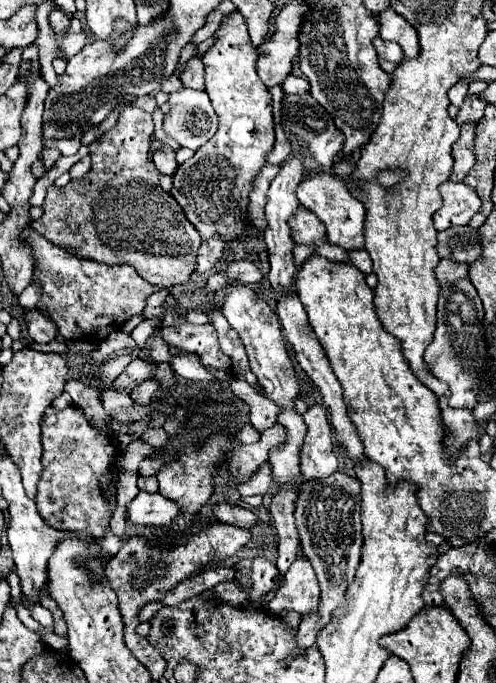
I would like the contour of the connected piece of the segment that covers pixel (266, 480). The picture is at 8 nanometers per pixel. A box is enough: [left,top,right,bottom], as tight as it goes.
[240,462,274,496]

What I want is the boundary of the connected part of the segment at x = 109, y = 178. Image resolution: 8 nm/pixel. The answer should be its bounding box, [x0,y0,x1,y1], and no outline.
[32,108,202,288]

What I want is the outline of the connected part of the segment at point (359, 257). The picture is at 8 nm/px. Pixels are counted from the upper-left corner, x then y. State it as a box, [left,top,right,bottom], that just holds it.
[348,250,373,275]

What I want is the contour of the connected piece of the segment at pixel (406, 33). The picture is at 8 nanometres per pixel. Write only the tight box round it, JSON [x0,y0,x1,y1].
[380,10,420,58]

